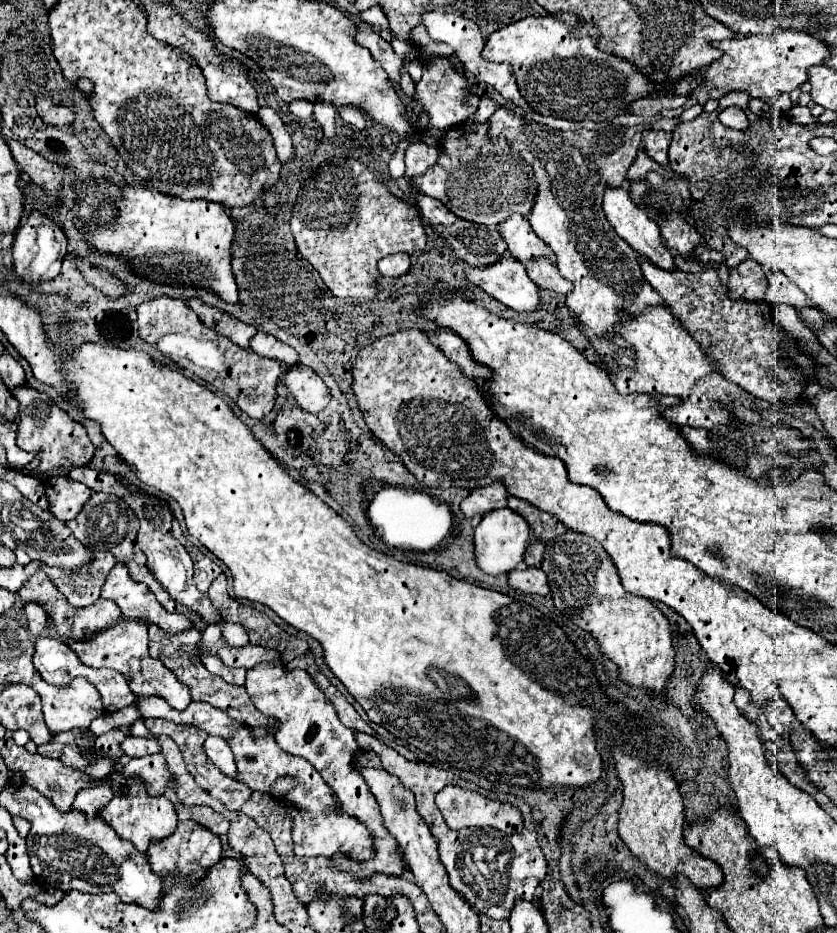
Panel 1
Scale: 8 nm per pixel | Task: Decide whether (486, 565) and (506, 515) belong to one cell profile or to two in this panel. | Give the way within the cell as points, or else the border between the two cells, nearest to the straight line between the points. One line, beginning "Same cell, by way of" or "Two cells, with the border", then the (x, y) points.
Same cell, by way of (495, 524)

